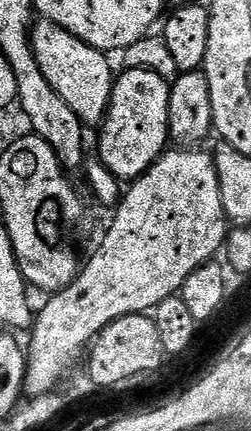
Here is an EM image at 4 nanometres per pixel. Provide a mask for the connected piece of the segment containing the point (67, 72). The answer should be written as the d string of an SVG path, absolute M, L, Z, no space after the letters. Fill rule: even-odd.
M39 19L35 23L34 29L30 32L30 41L36 54L36 62L40 62L40 70L44 74L44 78L48 78L52 90L56 90L56 94L60 94L60 98L64 98L64 102L68 102L68 106L72 106L72 110L76 110L83 125L101 125L106 118L106 111L110 108L110 95L116 79L116 72L110 69L111 57L107 53L88 46L88 42L80 42L80 38L76 38L76 34L68 34L68 30L56 26L50 20Z

